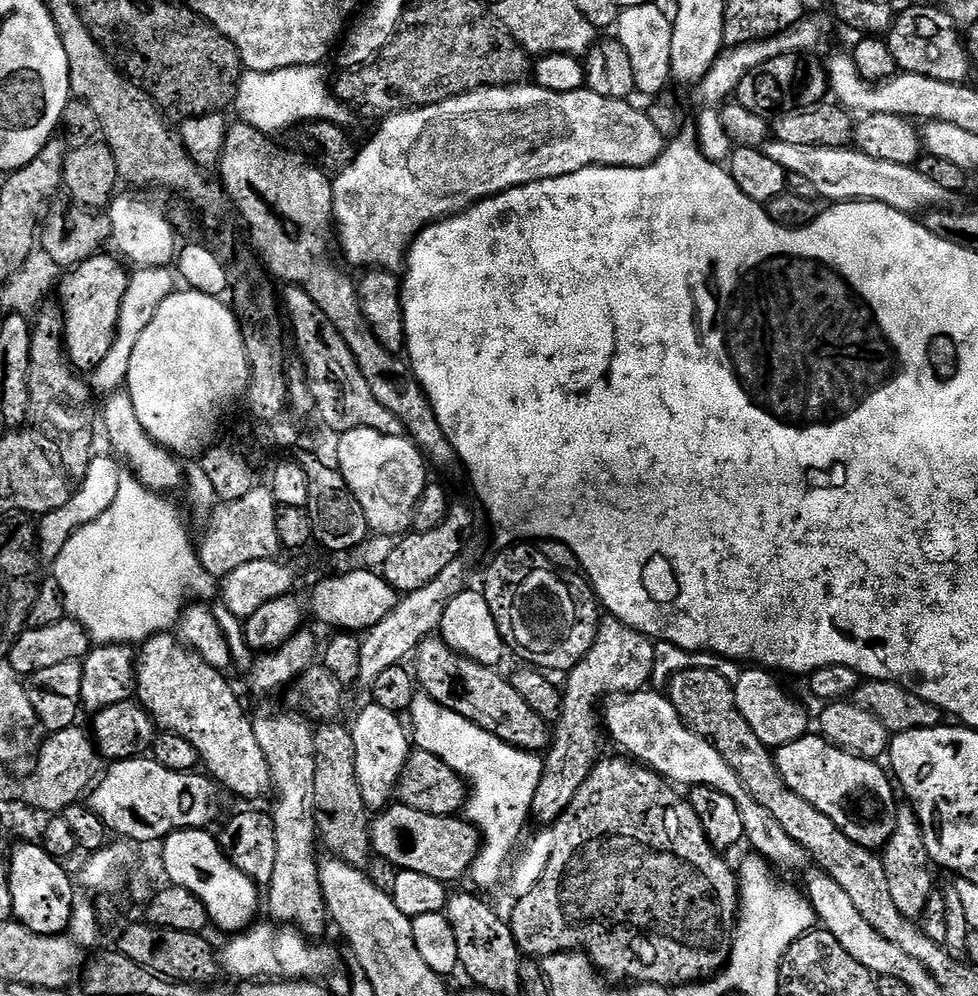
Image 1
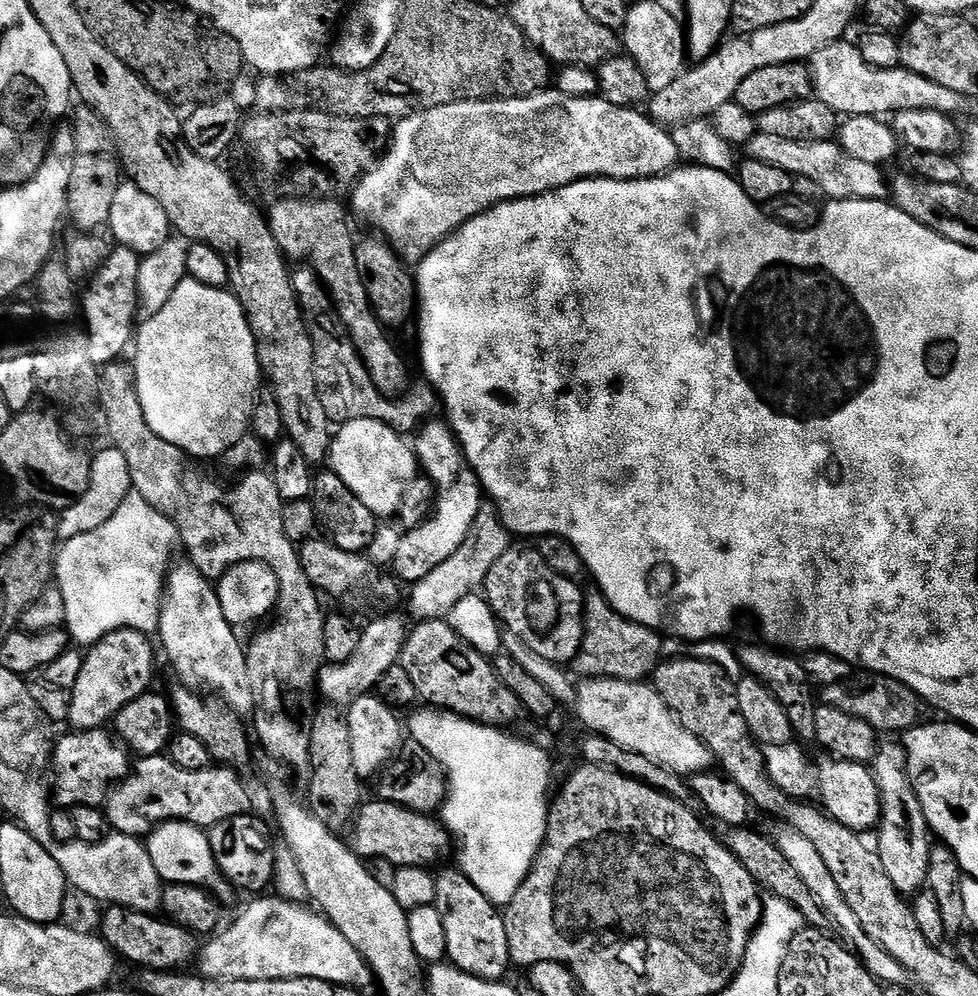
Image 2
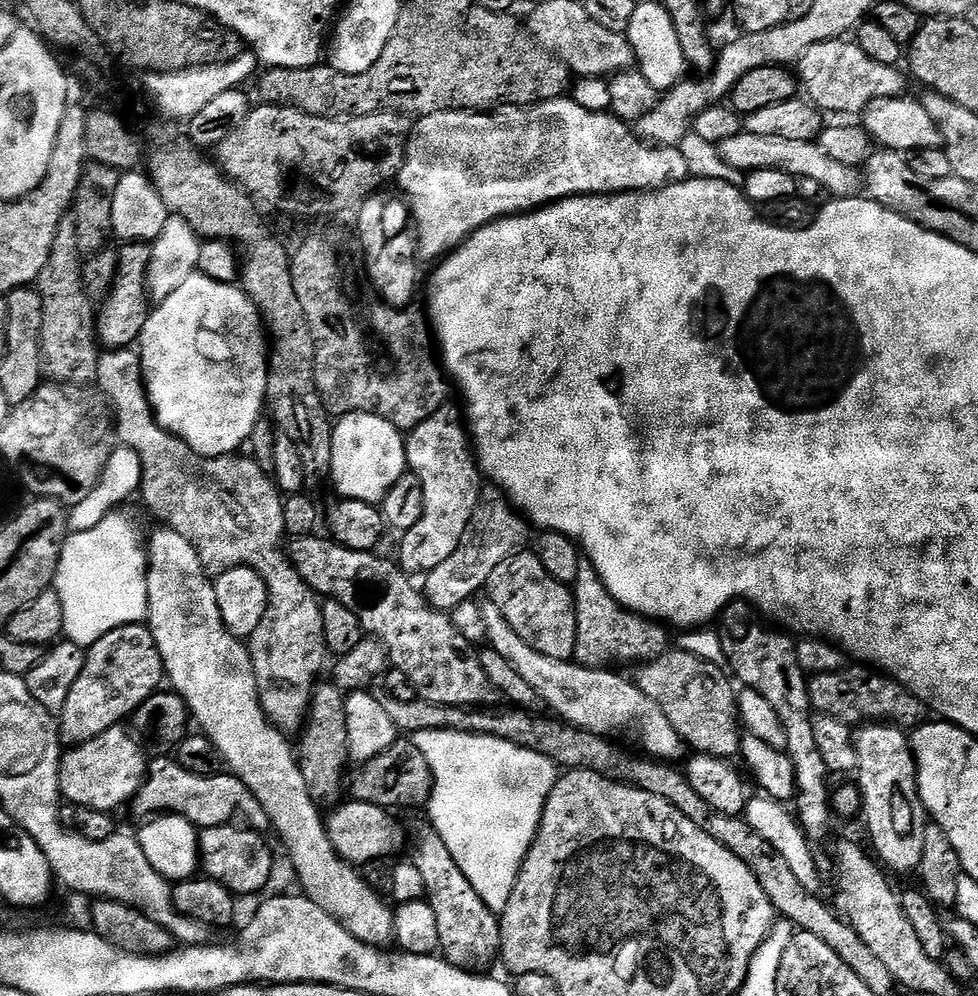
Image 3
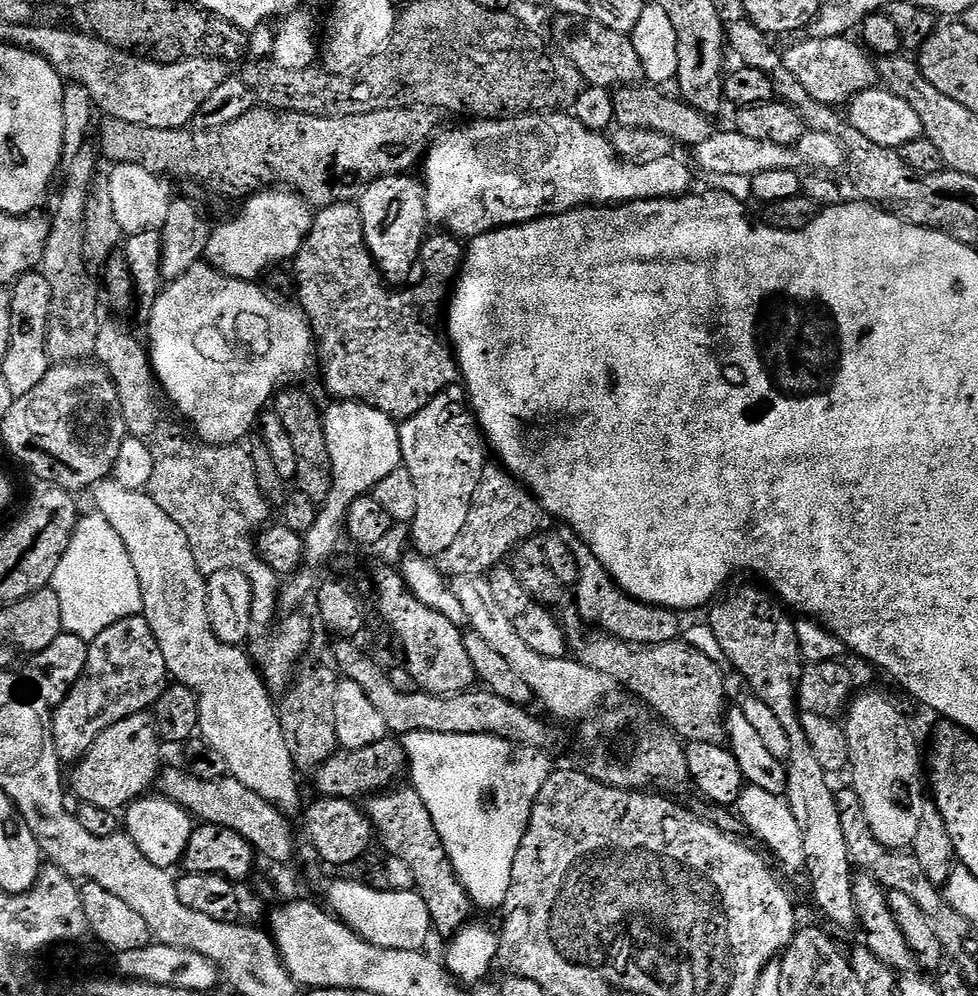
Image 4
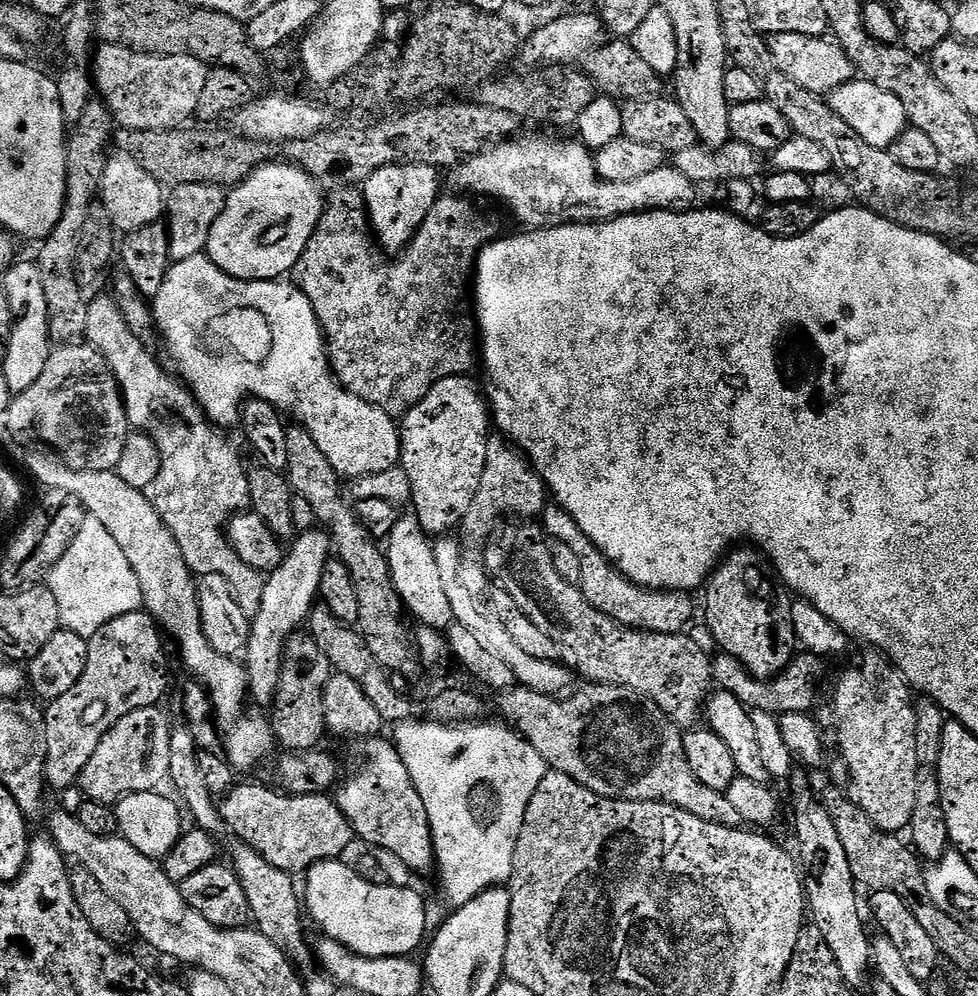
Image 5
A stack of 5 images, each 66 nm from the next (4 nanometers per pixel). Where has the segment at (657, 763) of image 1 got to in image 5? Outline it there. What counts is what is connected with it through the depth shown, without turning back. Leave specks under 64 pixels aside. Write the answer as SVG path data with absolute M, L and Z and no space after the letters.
M452 538L437 539L433 552L437 558L441 586L446 590L447 601L453 610L453 621L466 626L466 630L471 630L476 635L476 640L480 641L487 652L495 654L501 662L506 662L506 666L514 670L517 685L547 696L567 693L573 687L573 673L556 660L531 657L530 654L526 654L526 650L522 650L522 646L518 646L518 642L514 642L510 630L506 630L506 622L502 622L496 609L494 588L488 573L484 571L483 563L476 561L475 564L470 557L464 556L458 541L448 539Z

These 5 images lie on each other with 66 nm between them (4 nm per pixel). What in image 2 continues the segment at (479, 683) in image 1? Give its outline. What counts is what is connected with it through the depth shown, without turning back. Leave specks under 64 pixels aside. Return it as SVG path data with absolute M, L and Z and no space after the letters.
M447 619L443 620L422 620L415 625L417 628L407 633L404 638L404 649L400 652L400 665L410 674L414 682L414 690L417 697L425 705L437 710L454 712L466 720L474 720L477 724L486 724L489 728L501 730L511 729L511 724L516 724L520 716L525 715L525 710L514 698L514 690L498 678L495 663L489 657L484 656L474 646L470 646L460 635L448 625Z

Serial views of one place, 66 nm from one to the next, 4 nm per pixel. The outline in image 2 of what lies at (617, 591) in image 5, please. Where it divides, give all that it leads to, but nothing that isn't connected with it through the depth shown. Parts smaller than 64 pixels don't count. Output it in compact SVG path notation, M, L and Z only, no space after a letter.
M602 594L595 595L589 595L584 602L584 637L575 660L571 661L571 671L580 678L647 681L662 660L661 633L618 614Z

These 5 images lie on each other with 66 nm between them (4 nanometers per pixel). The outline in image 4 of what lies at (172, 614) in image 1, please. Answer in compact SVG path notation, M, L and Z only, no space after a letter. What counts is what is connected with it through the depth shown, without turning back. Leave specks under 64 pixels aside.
M84 522L77 523L70 546L62 562L58 562L58 570L50 585L54 594L58 594L58 603L62 606L64 631L72 632L78 638L89 642L98 634L102 634L102 630L114 626L114 622L122 622L122 618L141 615L144 610L138 574L134 574L134 562L130 562L130 554L122 538L118 538L118 534L108 524L101 523L99 527L87 528Z

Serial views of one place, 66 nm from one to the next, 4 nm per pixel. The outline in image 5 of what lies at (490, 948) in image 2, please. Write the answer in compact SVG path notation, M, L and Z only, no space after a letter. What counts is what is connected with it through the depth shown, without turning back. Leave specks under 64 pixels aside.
M378 735L351 745L353 754L360 758L356 769L349 776L347 773L335 789L336 805L350 822L353 833L373 844L376 847L373 849L402 858L413 874L433 871L436 868L436 847L422 794L418 794L414 778L410 778L410 770L406 770L406 762L402 762L395 743L384 739L383 735Z

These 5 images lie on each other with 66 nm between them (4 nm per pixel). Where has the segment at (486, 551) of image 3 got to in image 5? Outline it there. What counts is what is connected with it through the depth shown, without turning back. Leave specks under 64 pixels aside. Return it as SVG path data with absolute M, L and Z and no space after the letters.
M499 434L489 435L486 446L486 470L482 470L482 482L466 514L462 532L472 540L487 541L497 531L496 523L503 516L517 516L517 521L528 522L541 517L547 503L548 491L544 480L528 461L528 457L511 440Z

